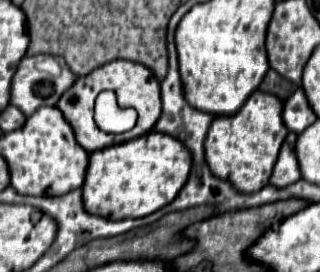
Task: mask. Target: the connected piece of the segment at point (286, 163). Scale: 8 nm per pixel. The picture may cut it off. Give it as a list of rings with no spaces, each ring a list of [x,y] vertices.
[[[288,133],[284,143],[282,143],[282,149],[280,149],[278,161],[274,165],[274,171],[270,175],[270,185],[278,187],[278,189],[282,189],[282,187],[300,179],[298,161],[294,159],[294,143],[296,143],[296,133]]]

